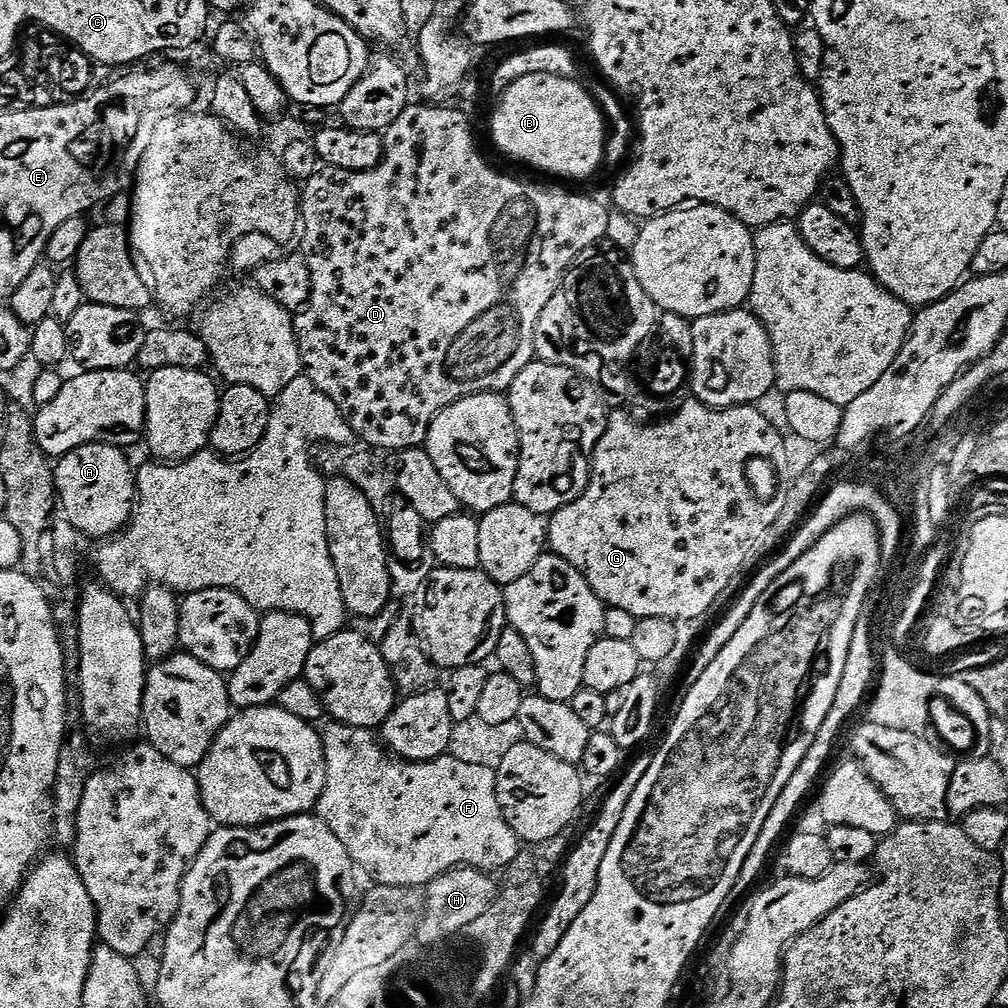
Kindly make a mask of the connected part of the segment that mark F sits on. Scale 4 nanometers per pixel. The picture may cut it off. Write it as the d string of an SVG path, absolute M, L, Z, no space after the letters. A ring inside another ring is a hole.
M329 723L328 729L323 729L322 739L324 741L324 757L326 758L326 786L320 795L320 801L316 803L315 815L320 817L320 821L329 828L346 846L350 858L361 869L364 868L373 876L377 885L386 887L404 887L423 889L434 878L438 878L451 868L478 868L481 872L489 874L497 870L503 870L512 863L515 856L522 849L522 841L516 837L514 830L506 822L502 814L502 806L498 806L496 797L496 769L490 766L476 766L473 763L460 762L456 758L446 755L440 756L436 760L427 760L413 764L411 760L402 760L392 755L383 743L378 739L377 733L370 728L359 728L358 726L346 726L345 724Z

